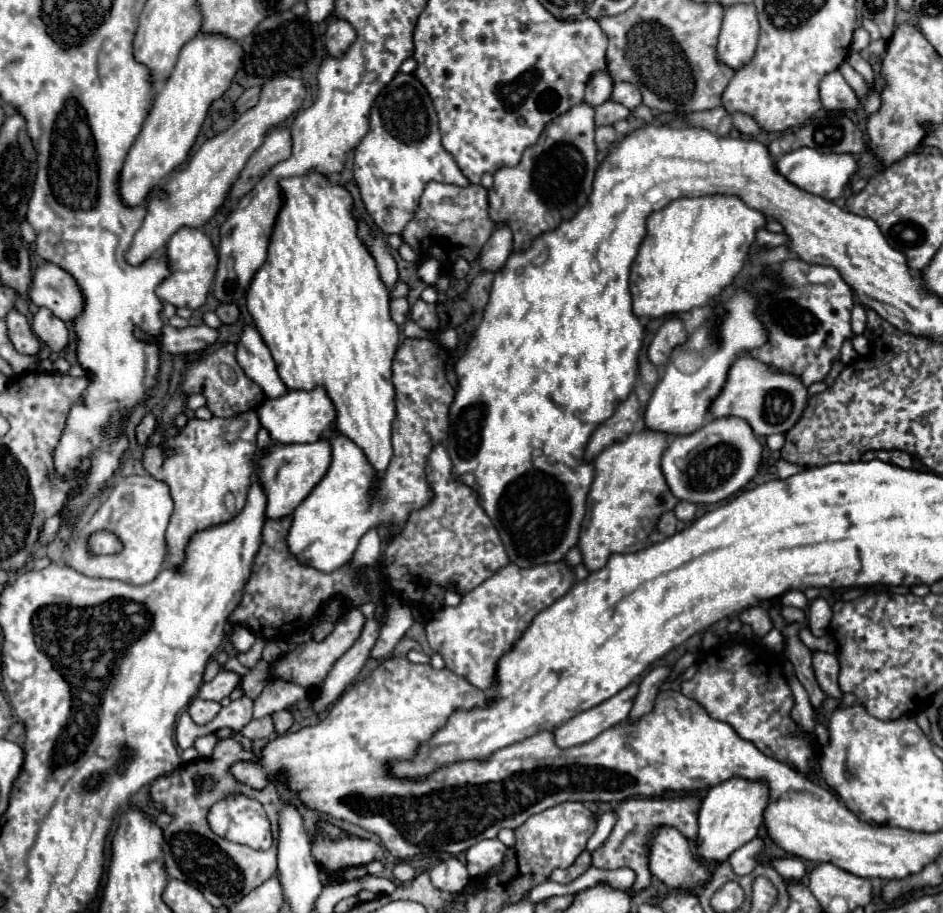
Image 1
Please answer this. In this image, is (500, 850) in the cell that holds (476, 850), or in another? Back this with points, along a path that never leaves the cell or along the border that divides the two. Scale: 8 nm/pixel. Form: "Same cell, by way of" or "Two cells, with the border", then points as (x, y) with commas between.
Same cell, by way of (499, 846)

